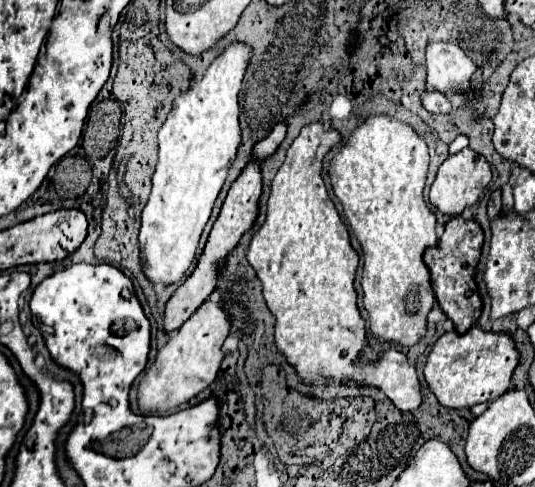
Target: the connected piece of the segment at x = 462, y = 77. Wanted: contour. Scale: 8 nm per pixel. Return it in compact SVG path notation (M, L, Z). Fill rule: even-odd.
M434 42L426 46L426 86L452 96L466 96L476 64L456 44Z

